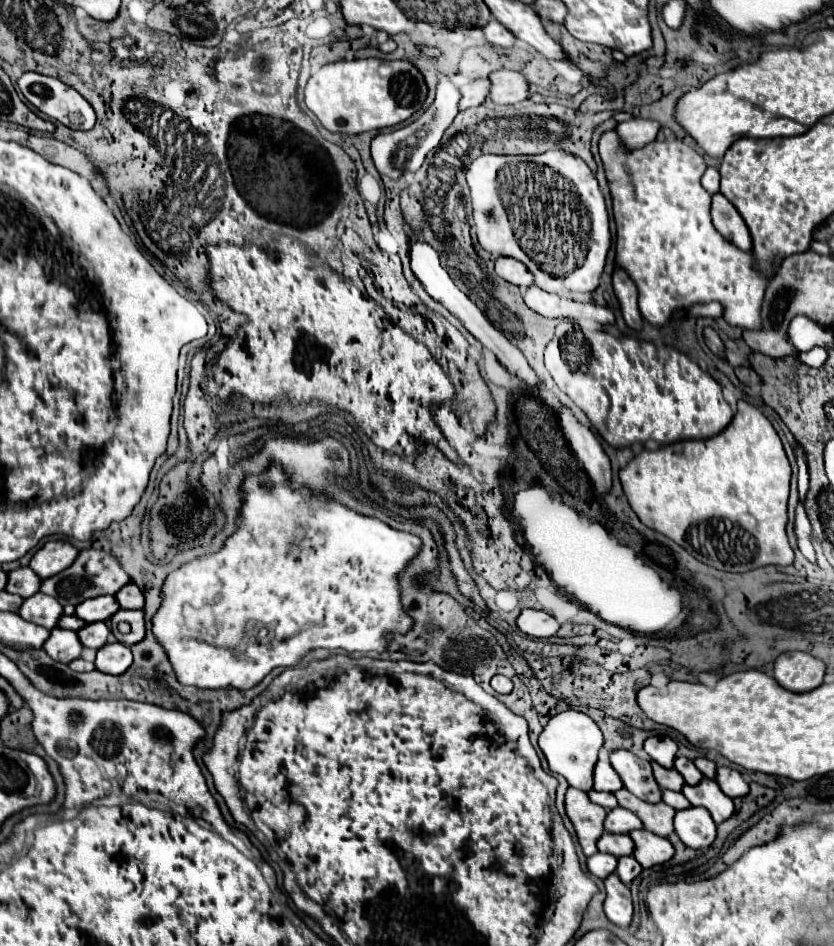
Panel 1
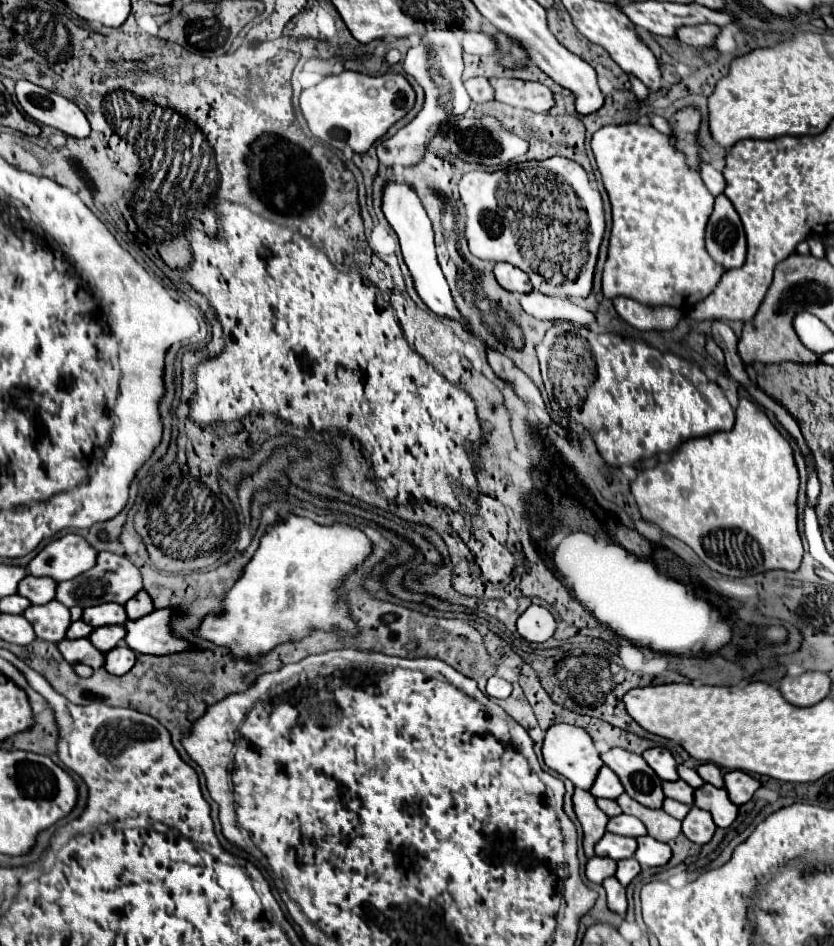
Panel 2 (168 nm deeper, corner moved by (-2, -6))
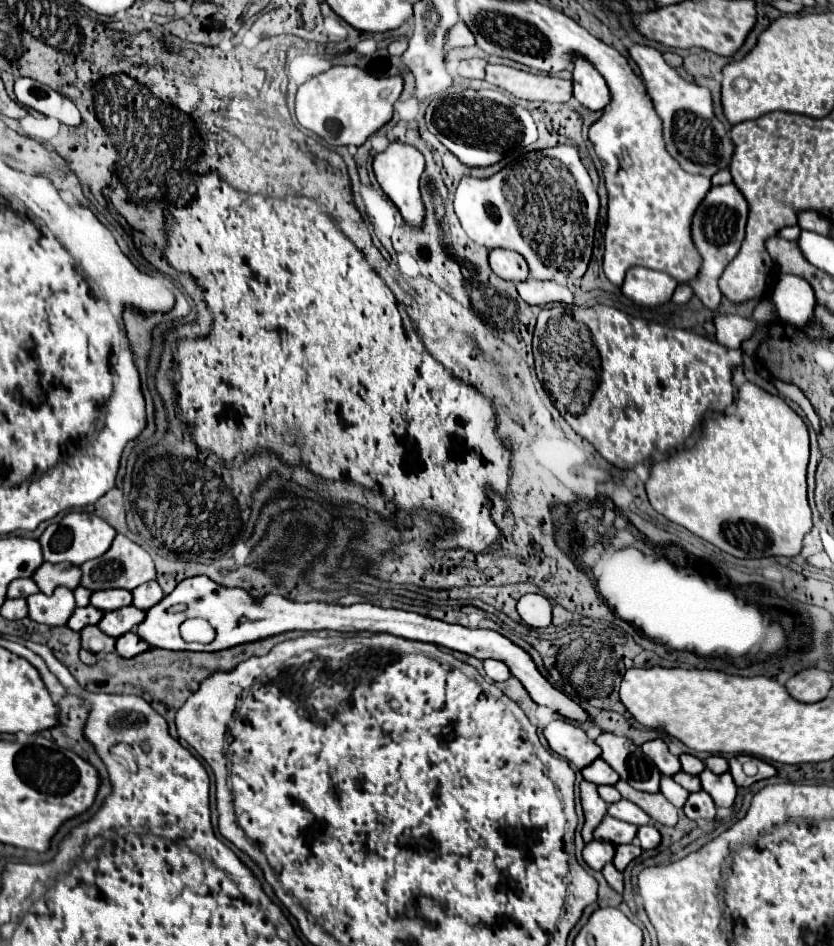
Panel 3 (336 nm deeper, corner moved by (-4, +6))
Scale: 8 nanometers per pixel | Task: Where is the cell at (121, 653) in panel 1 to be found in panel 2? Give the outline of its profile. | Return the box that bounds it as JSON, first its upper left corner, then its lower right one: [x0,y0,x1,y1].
[105,646,135,676]

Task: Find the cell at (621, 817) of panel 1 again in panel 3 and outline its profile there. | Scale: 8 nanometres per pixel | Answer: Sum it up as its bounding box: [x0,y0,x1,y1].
[609,800,651,826]

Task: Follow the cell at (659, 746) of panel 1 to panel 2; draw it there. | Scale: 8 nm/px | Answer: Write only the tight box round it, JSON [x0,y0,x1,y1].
[643,748,677,780]

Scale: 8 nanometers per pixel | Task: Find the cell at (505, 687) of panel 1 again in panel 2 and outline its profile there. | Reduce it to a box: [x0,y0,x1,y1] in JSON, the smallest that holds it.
[487,676,511,698]

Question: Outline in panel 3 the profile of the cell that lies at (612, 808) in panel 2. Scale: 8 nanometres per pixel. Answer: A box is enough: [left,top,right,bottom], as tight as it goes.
[599,786,621,804]

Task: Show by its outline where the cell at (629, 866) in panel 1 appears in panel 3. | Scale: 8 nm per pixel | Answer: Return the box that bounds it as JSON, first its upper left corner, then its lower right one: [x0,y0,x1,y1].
[613,842,641,872]

